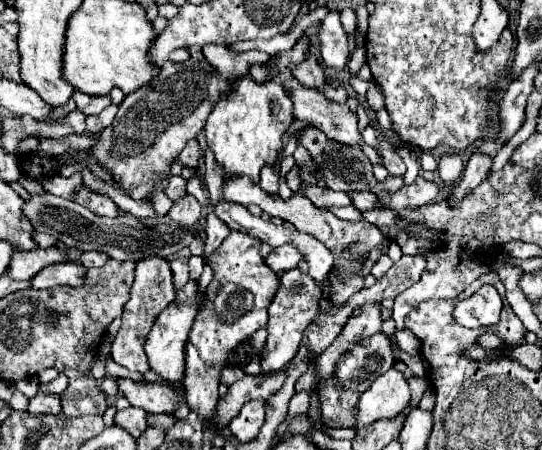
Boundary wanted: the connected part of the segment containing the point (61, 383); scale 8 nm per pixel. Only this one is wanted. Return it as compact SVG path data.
M58 375L50 383L40 383L38 385L38 393L54 393L54 395L60 395L66 387L68 387L68 377L66 375Z

